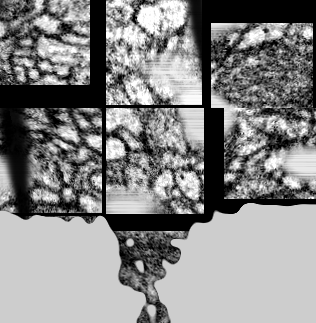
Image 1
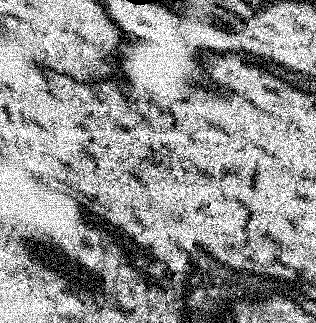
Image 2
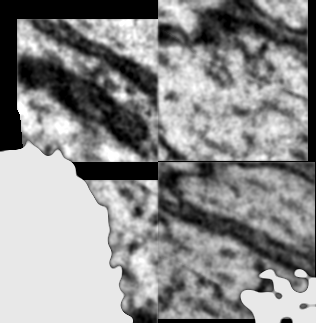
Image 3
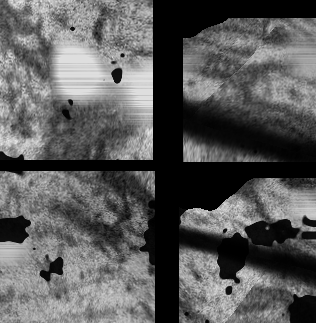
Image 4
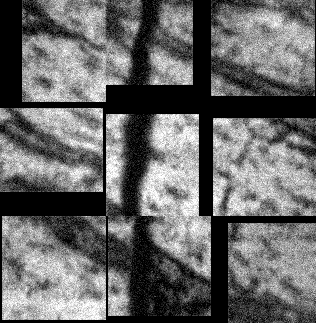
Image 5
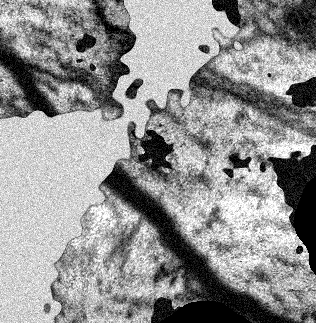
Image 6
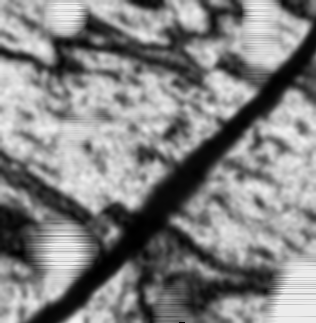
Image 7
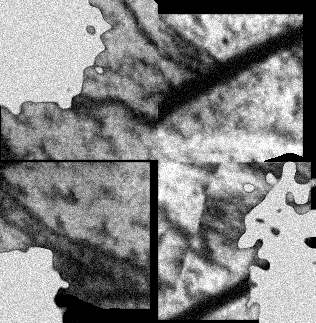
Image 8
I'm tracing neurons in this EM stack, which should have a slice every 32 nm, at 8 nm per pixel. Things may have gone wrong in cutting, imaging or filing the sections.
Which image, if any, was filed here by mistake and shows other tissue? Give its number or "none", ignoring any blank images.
1

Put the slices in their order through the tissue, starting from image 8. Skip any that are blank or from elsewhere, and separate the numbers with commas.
8, 6, 4, 2, 5, 3, 7

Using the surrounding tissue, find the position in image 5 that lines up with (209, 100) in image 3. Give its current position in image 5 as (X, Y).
(84, 82)

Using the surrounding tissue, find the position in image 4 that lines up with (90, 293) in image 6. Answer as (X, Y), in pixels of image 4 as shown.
(89, 268)

